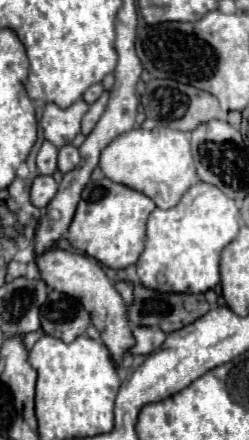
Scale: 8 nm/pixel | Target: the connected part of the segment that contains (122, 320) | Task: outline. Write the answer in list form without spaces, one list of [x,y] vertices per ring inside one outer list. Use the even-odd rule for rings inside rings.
[[[58,246],[50,248],[48,252],[36,254],[34,264],[38,266],[40,278],[52,290],[64,292],[64,294],[68,294],[68,296],[72,296],[72,298],[76,298],[84,304],[84,308],[88,310],[88,314],[92,318],[92,324],[102,334],[102,342],[108,346],[114,362],[120,362],[122,356],[126,356],[128,348],[134,344],[134,338],[132,338],[132,332],[128,328],[126,304],[124,304],[122,296],[116,292],[114,284],[104,274],[104,270],[100,268],[100,264],[96,260],[92,260],[90,256],[76,254],[76,252],[70,252],[70,250],[62,250]]]

